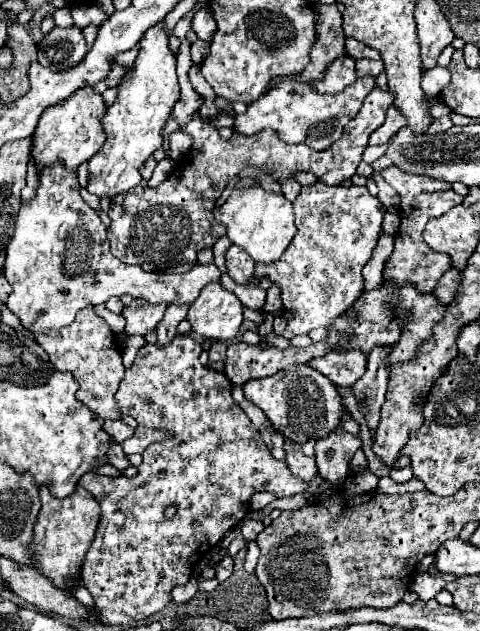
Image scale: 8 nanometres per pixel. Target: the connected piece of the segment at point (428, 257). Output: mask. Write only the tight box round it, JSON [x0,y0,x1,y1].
[379,168,461,292]

